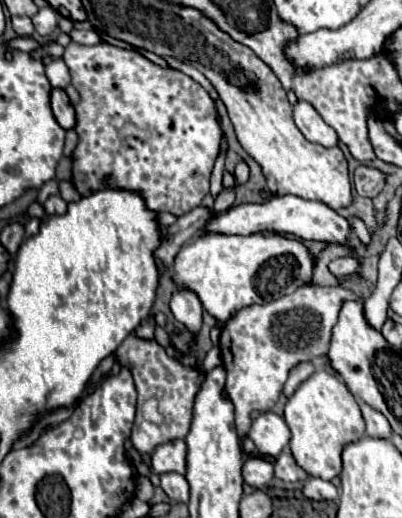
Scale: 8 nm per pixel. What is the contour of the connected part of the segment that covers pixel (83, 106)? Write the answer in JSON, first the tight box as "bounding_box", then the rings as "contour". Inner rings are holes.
{"bounding_box":[63,42,223,216],"contour":[[[69,42],[63,52],[63,60],[71,72],[71,84],[81,96],[75,106],[75,132],[79,134],[79,144],[73,152],[73,184],[77,192],[81,196],[91,196],[103,188],[129,190],[137,192],[149,210],[171,212],[173,216],[183,216],[197,208],[209,194],[211,172],[223,144],[223,128],[207,90],[175,68],[153,64],[135,48],[119,48],[109,42],[93,46]],[[125,124],[133,124],[147,132],[147,140],[133,136],[123,140],[119,132]]]}

